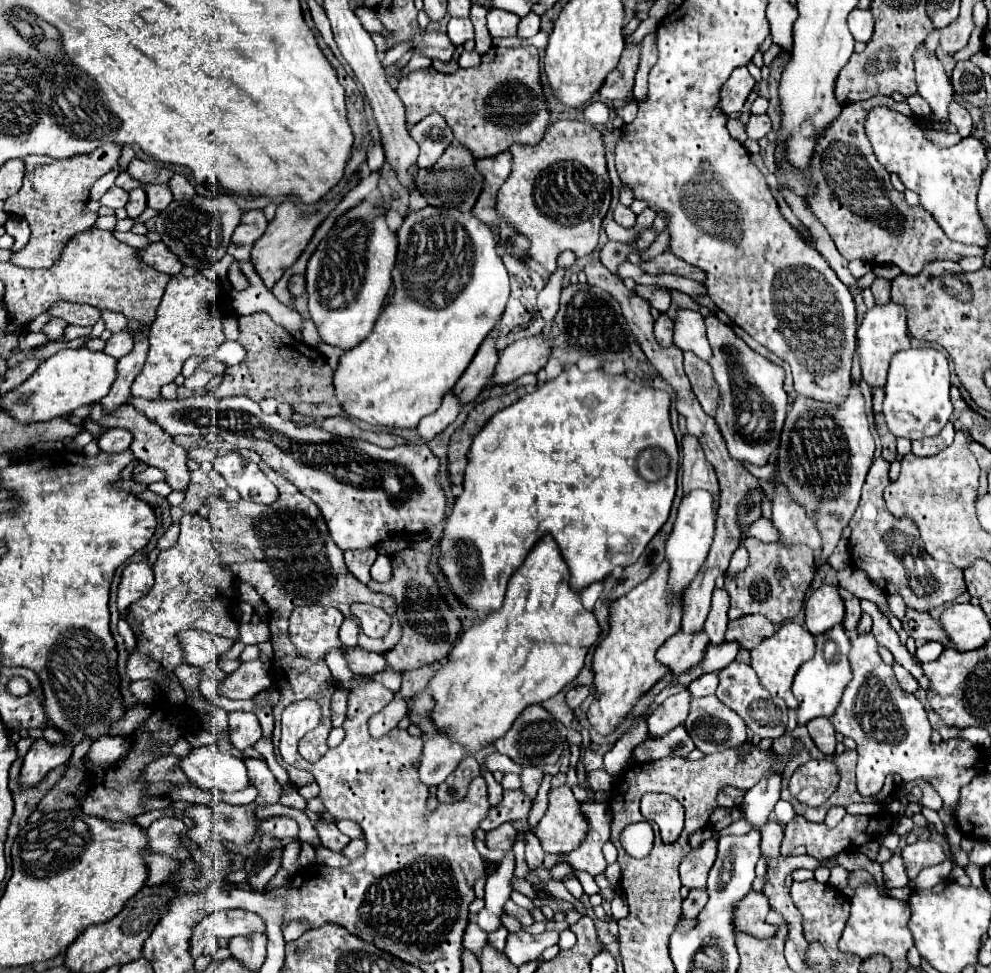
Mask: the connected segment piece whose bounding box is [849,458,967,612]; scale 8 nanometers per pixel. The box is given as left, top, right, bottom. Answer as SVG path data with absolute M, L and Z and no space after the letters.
M883 458L873 460L871 470L867 474L861 502L849 522L851 538L851 558L859 570L865 570L869 578L887 594L901 594L905 604L929 612L941 604L953 602L957 596L967 592L963 572L947 562L937 562L925 554L925 546L921 546L919 528L909 518L895 518L883 500L883 490L889 484L889 464Z

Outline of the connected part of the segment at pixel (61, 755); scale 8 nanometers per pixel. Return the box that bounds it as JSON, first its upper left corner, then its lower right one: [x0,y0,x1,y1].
[19,738,71,788]

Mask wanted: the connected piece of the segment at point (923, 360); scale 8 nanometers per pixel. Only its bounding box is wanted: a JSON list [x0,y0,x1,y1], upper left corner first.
[883,348,953,440]

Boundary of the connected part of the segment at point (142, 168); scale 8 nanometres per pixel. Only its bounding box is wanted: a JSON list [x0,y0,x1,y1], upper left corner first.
[127,158,171,184]

